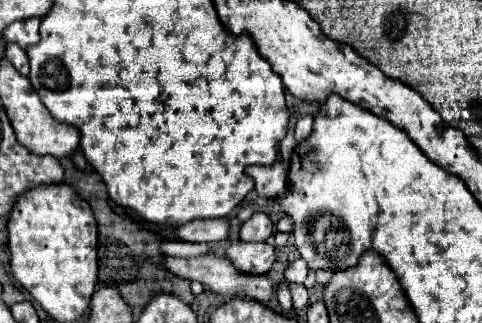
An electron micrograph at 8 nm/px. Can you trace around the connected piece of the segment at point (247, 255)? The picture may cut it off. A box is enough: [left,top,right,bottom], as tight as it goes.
[226,243,276,273]

